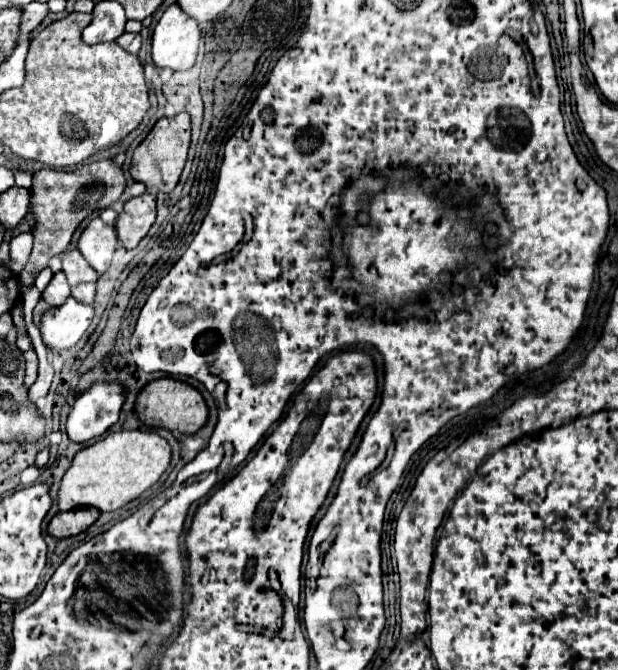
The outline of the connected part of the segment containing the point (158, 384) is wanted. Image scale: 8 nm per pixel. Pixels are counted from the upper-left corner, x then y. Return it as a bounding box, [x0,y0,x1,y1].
[135,378,209,434]

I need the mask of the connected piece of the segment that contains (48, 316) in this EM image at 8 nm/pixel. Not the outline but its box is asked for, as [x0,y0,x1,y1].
[41,298,95,350]

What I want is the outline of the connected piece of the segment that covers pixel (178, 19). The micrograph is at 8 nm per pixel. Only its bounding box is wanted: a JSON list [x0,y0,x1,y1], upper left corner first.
[151,4,199,72]

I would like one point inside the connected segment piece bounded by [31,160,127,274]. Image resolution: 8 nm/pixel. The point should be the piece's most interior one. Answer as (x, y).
(62, 199)

